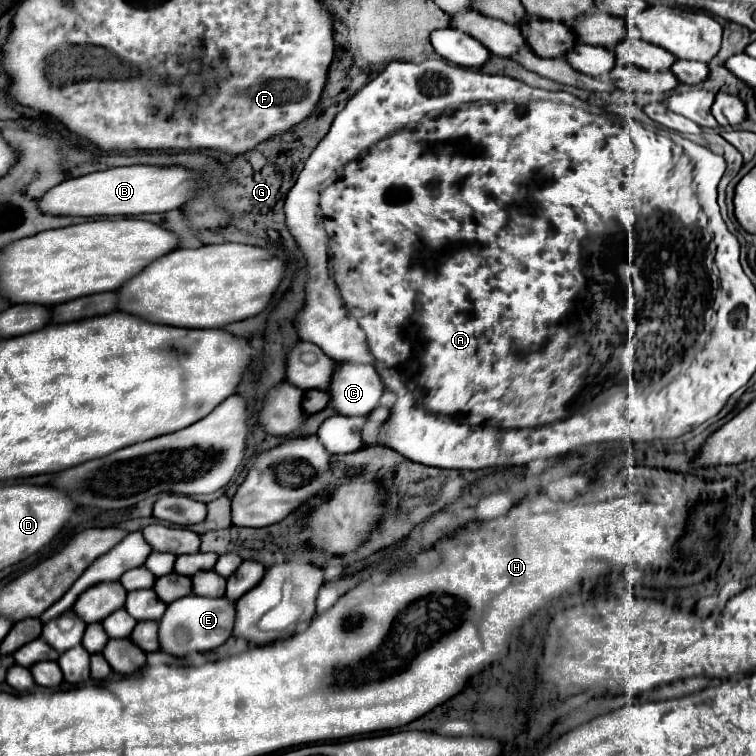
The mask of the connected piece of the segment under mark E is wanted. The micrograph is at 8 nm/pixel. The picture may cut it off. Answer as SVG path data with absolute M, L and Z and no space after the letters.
M189 594L167 606L159 622L159 642L161 648L173 656L185 656L189 652L205 652L221 646L233 632L235 626L235 602L229 598L207 598Z

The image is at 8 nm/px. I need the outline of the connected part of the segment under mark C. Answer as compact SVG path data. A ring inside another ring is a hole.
M343 362L343 370L335 374L335 382L329 386L331 406L343 416L369 416L379 406L383 392L385 392L385 384L381 382L375 368L353 362Z

